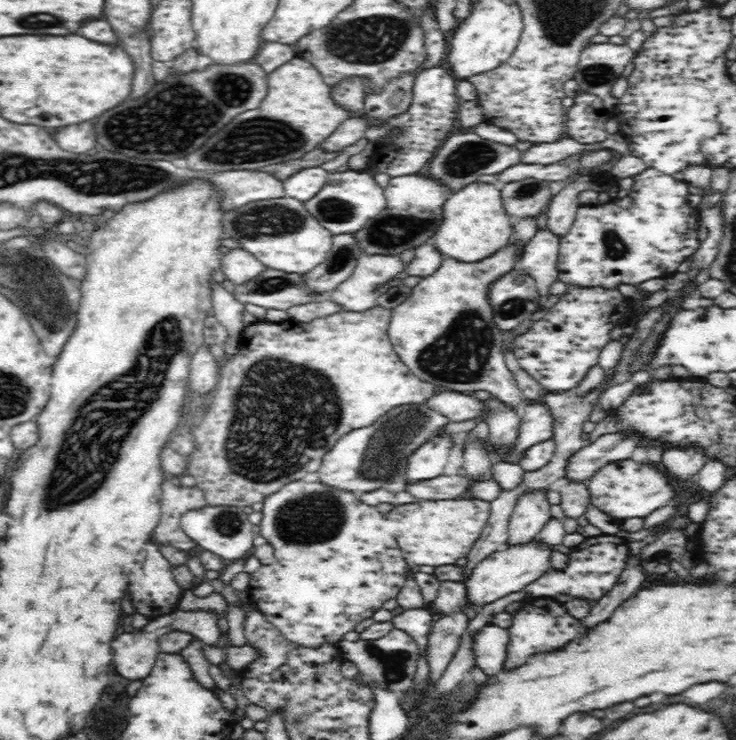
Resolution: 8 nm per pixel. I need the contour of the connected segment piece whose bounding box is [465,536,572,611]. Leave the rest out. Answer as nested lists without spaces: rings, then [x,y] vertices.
[[[538,539],[524,542],[524,544],[507,544],[504,549],[491,552],[481,560],[476,568],[473,568],[470,578],[465,582],[468,590],[468,605],[473,605],[472,608],[478,611],[484,605],[494,603],[499,598],[506,597],[514,592],[521,591],[528,584],[532,584],[542,575],[545,575],[551,569],[551,554],[553,552],[561,552],[569,554],[572,548],[560,544],[546,544]]]

